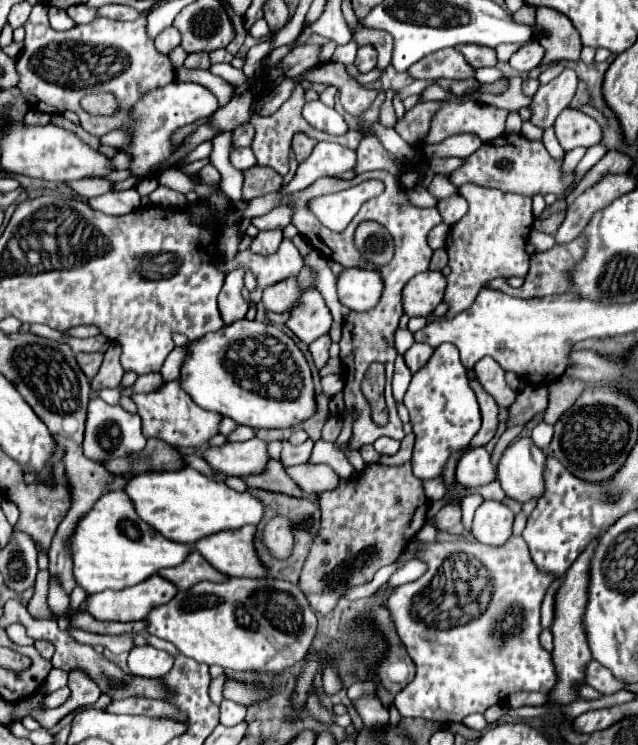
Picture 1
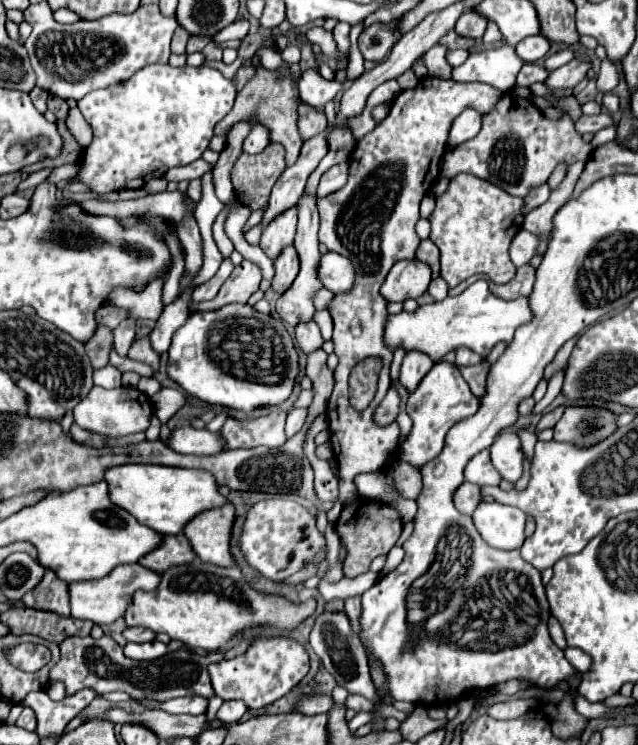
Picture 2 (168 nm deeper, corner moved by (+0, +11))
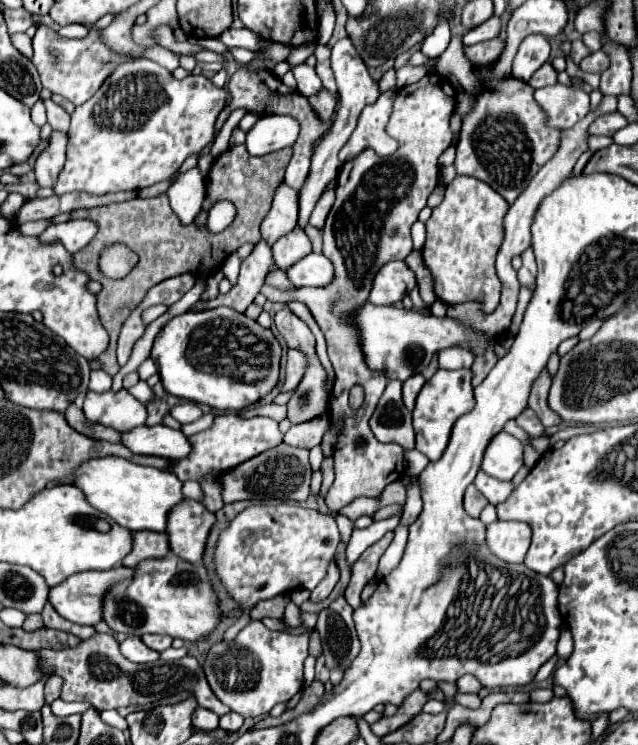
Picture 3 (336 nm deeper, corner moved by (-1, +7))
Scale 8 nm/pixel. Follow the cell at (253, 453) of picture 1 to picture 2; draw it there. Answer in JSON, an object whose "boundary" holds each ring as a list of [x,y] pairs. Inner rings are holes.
{"boundary":[[[183,426],[173,430],[169,446],[183,454],[199,454],[199,456],[215,456],[225,448],[225,440],[217,432],[197,430],[191,426]]]}

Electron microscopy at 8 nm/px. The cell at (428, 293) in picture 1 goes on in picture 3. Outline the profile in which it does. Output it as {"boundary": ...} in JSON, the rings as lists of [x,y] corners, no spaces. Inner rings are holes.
{"boundary":[[[388,262],[374,276],[374,284],[368,296],[370,304],[396,304],[416,286],[414,272],[406,262]]]}

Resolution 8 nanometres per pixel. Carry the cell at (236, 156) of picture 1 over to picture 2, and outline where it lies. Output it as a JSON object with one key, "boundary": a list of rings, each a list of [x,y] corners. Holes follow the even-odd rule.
{"boundary":[[[257,124],[257,128],[253,128],[253,134],[249,134],[245,138],[245,144],[243,144],[243,152],[247,154],[259,154],[265,150],[267,146],[267,140],[269,138],[269,132],[265,132],[265,128],[261,124]]]}

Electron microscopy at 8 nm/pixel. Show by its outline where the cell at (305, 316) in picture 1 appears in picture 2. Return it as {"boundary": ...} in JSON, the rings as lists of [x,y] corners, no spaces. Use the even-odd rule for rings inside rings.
{"boundary":[[[315,320],[299,322],[297,328],[295,328],[295,340],[297,340],[297,346],[299,346],[305,354],[317,350],[317,348],[323,344],[323,338],[321,338],[321,332],[319,332],[317,322],[315,322]]]}

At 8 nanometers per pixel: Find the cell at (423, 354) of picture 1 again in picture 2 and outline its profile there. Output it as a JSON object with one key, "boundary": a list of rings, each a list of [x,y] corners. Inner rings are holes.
{"boundary":[[[409,350],[401,364],[401,376],[399,376],[401,384],[411,392],[421,382],[421,378],[431,370],[431,366],[433,360],[429,360],[427,354],[419,350]]]}

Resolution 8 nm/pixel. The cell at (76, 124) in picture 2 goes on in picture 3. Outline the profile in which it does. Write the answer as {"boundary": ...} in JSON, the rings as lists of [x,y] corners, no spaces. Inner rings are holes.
{"boundary":[[[44,98],[42,102],[44,102],[44,106],[46,106],[48,124],[50,124],[54,130],[68,132],[68,126],[70,126],[70,114],[68,114],[68,112],[64,112],[60,106],[56,106],[50,98]]]}

